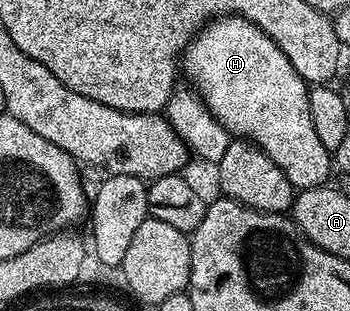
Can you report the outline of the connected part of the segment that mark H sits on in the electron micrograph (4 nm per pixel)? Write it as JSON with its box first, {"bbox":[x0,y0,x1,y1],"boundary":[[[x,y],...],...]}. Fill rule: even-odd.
{"bbox":[183,16,331,191],"boundary":[[[227,16],[219,17],[209,22],[186,47],[183,54],[183,73],[189,76],[189,81],[195,93],[205,105],[213,113],[215,119],[226,128],[229,134],[234,138],[252,141],[253,144],[263,150],[267,155],[271,155],[271,159],[275,159],[275,163],[287,175],[287,179],[291,182],[294,190],[300,191],[310,189],[311,187],[319,187],[326,184],[330,180],[329,169],[331,170],[331,151],[327,147],[323,147],[319,135],[315,135],[315,127],[311,124],[311,107],[309,106],[309,90],[310,86],[299,75],[299,71],[295,71],[295,67],[291,67],[291,59],[287,59],[287,55],[283,55],[283,51],[274,43],[267,34],[261,30],[255,23],[251,23],[242,17]]]}

